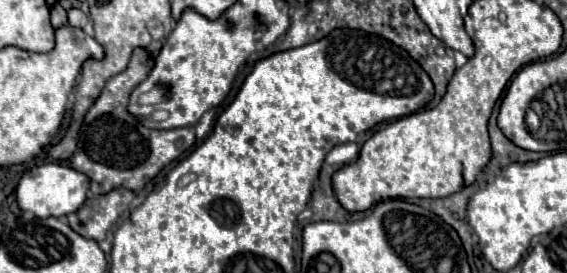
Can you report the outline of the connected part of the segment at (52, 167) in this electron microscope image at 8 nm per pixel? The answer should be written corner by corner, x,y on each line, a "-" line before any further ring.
46,163
22,175
16,187
16,197
22,211
32,211
36,217
46,219
46,217
64,217
74,213
86,201
88,189
90,189
90,179
86,179
86,175
82,175
80,171
74,171
70,165

